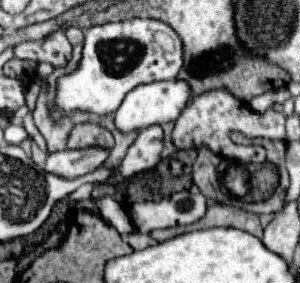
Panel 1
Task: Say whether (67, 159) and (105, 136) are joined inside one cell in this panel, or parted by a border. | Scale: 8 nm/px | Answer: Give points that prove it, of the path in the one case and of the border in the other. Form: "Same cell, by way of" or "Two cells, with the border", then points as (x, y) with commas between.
Two cells, with the border (68, 149), (85, 150), (86, 148), (98, 147), (99, 149), (106, 149), (109, 151)

